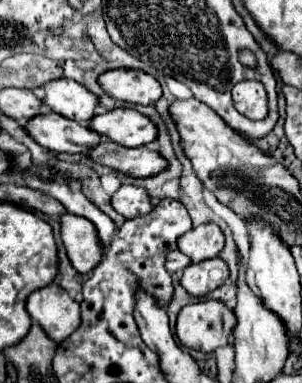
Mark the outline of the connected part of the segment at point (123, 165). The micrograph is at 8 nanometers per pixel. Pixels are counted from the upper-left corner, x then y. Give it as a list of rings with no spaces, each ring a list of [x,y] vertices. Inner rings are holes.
[[[103,139],[103,143],[99,143],[95,151],[91,151],[91,159],[133,177],[153,177],[169,167],[167,159],[147,145],[131,149],[109,139]]]

